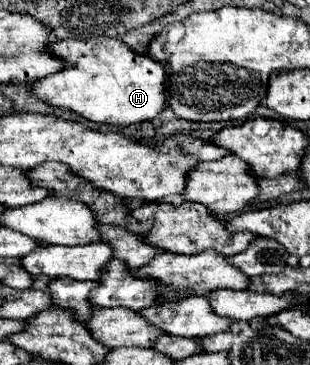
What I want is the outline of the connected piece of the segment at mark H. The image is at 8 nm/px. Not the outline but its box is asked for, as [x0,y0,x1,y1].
[31,35,165,127]

